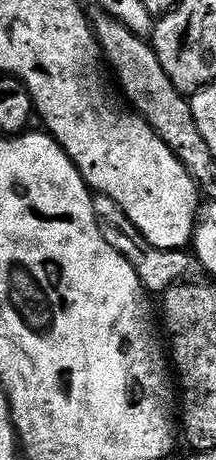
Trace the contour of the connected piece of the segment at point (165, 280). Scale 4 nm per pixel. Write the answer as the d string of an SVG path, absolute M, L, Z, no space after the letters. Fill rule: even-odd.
M95 193L94 198L95 214L99 220L101 235L109 243L109 247L118 251L135 268L148 294L162 295L168 289L172 289L175 285L186 282L190 278L187 277L191 273L191 261L193 265L193 257L190 252L153 247L153 243L149 243L149 239L145 239L145 235L141 235L141 231L131 222L129 215L125 215L125 211L121 211L121 207L117 207L117 203L113 203L113 199L109 199L109 195Z

